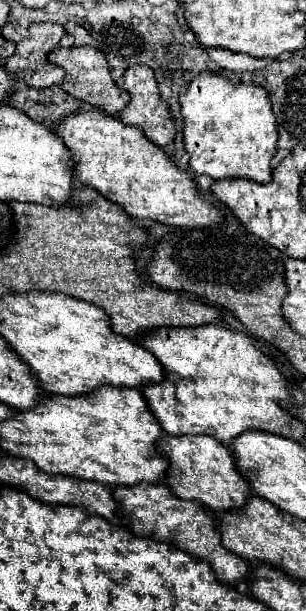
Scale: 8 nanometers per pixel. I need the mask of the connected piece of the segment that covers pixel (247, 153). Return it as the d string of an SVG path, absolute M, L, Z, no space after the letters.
M218 73L196 75L186 93L180 95L184 117L184 147L190 155L190 169L212 179L244 177L256 183L272 181L270 161L276 155L278 125L270 105L270 91L232 83Z

